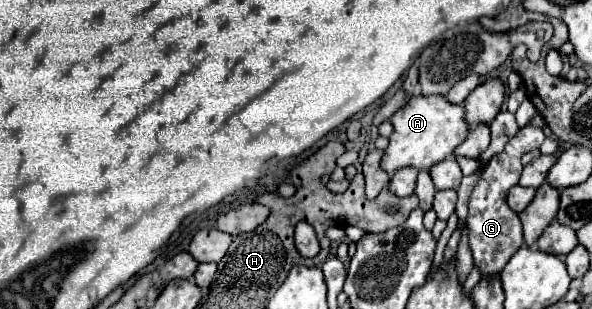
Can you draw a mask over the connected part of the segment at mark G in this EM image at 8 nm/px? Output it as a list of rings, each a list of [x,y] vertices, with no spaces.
[[[522,127],[504,147],[502,153],[494,155],[484,171],[482,171],[482,179],[478,181],[478,185],[472,191],[472,197],[468,201],[468,243],[470,243],[470,251],[474,257],[474,267],[480,271],[482,279],[492,279],[494,275],[498,275],[504,265],[508,263],[508,259],[524,245],[524,237],[522,237],[522,223],[518,219],[518,213],[514,213],[508,203],[508,191],[510,187],[514,187],[520,179],[522,173],[522,155],[538,149],[542,145],[542,141],[546,139],[544,131],[540,127]]]

